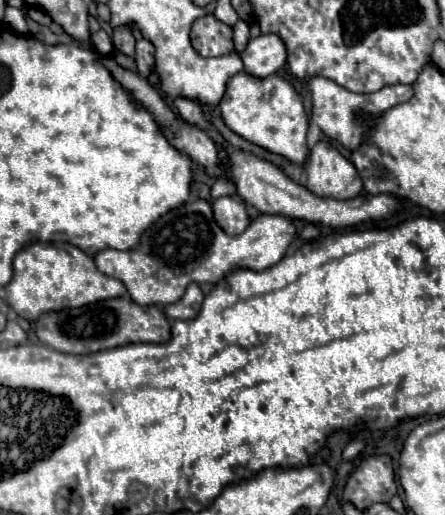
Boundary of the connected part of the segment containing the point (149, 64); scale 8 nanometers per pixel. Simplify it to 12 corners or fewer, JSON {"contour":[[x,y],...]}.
{"contour":[[148,39],[136,43],[134,61],[146,77],[154,67],[154,47]]}

